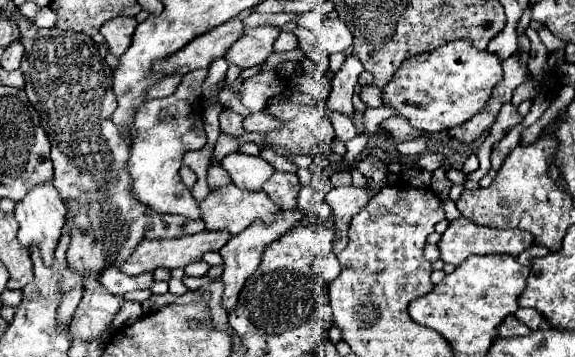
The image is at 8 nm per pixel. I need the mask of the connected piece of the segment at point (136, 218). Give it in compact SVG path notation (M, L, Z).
M21 19L21 41L25 45L25 57L21 63L25 75L25 93L33 107L41 115L41 125L47 131L47 137L51 141L51 159L53 159L53 185L61 193L63 199L77 199L81 201L81 213L77 215L77 229L85 229L87 233L81 235L79 231L73 233L71 245L67 251L69 269L81 273L85 277L85 293L83 299L73 315L71 321L71 333L75 339L91 341L97 339L103 331L107 331L113 317L119 313L123 305L123 297L113 297L111 293L105 293L101 285L97 285L97 277L103 269L111 265L121 265L125 257L129 257L129 251L135 249L137 241L145 239L173 239L191 235L205 229L205 223L201 219L189 221L187 217L177 215L159 215L149 213L149 209L141 209L137 201L129 201L129 173L127 173L127 157L129 157L129 145L117 137L117 127L109 121L113 115L113 109L117 107L117 101L113 97L111 85L113 85L113 73L111 67L105 63L107 47L95 45L87 35L77 31L61 31L61 29L39 29L35 23Z

